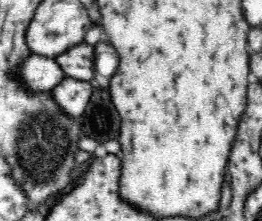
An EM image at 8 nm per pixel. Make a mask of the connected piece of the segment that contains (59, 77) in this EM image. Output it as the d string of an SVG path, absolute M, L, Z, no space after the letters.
M33 53L21 62L16 76L31 93L51 91L65 78L63 69L55 59Z

